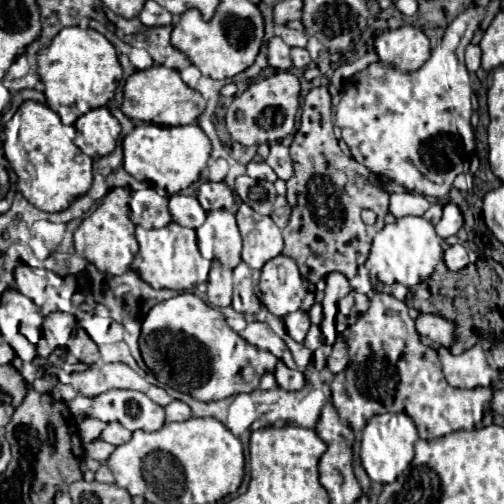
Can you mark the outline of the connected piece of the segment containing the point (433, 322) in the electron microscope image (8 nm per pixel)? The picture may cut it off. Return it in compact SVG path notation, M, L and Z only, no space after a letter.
M420 314L416 318L416 330L420 334L422 344L430 346L430 348L452 348L452 344L456 342L456 332L452 332L452 324L448 324L448 320L440 320L440 316L428 316L428 314Z

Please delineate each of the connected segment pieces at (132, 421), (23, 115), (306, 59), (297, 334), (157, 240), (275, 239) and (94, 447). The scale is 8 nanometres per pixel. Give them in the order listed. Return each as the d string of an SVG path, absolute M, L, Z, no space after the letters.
M108 390L98 396L78 396L69 404L68 408L73 416L84 416L86 418L98 418L106 422L120 422L124 428L130 432L134 430L144 430L144 432L156 432L164 426L164 408L152 402L146 394L136 392L136 390Z
M26 100L20 108L18 108L18 112L12 116L12 120L4 126L4 156L8 162L10 162L10 166L12 166L12 170L16 172L16 176L18 176L18 190L24 194L24 198L32 204L32 206L36 206L38 210L44 210L44 212L62 212L62 210L66 210L72 202L74 202L74 198L78 198L78 196L82 196L84 192L88 192L90 190L90 184L93 181L93 162L94 160L90 158L90 156L86 156L76 144L74 144L74 138L76 136L76 128L74 125L64 125L60 122L60 116L56 114L56 112L52 112L46 104L38 104L38 102L32 102L32 100Z
M292 48L292 62L296 68L306 68L310 64L310 54L304 48Z
M298 310L296 314L288 314L284 316L284 324L286 324L286 332L296 340L296 342L302 342L308 334L308 328L310 328L310 318L308 318L308 312L304 310Z
M170 222L164 228L158 228L158 230L136 228L136 240L140 244L138 274L152 288L156 288L156 290L158 288L172 288L172 290L178 290L178 292L186 292L186 290L192 290L196 284L208 279L214 258L204 256L198 250L196 232L192 228L178 226L176 222Z
M242 204L236 214L238 228L244 240L242 260L252 270L262 270L262 266L280 256L284 248L282 230L274 224L270 216L262 216L254 212L248 204Z
M100 438L94 440L94 442L90 442L90 444L86 444L84 448L86 448L86 456L90 456L90 458L94 458L98 462L106 462L110 458L110 454L114 452L114 446L112 444L106 444Z

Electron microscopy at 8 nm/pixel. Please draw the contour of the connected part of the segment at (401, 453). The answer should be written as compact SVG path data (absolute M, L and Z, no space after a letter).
M404 412L400 414L376 414L368 420L362 436L362 448L360 448L359 457L362 460L364 470L374 482L390 484L394 482L412 462L414 458L414 444L418 440L416 426L412 418Z

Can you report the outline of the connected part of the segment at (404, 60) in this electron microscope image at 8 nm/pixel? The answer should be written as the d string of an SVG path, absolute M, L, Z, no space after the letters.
M400 26L376 38L374 48L382 62L396 64L402 72L420 68L432 54L430 38L420 26Z

